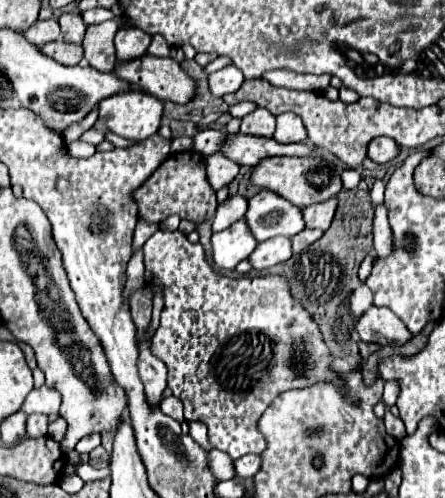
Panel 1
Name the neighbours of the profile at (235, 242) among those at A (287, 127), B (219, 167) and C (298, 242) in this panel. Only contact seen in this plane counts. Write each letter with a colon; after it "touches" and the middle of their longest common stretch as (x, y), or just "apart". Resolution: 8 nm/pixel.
A: apart
B: apart
C: apart

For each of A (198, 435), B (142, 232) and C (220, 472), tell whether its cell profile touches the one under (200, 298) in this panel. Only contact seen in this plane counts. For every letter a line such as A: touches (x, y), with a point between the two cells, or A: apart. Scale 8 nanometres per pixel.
A: touches (206, 429)
B: touches (149, 237)
C: touches (224, 453)

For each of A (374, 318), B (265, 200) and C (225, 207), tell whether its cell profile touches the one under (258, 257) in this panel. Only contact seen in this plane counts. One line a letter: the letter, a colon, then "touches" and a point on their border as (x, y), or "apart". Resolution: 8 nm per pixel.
A: apart
B: touches (275, 237)
C: apart

